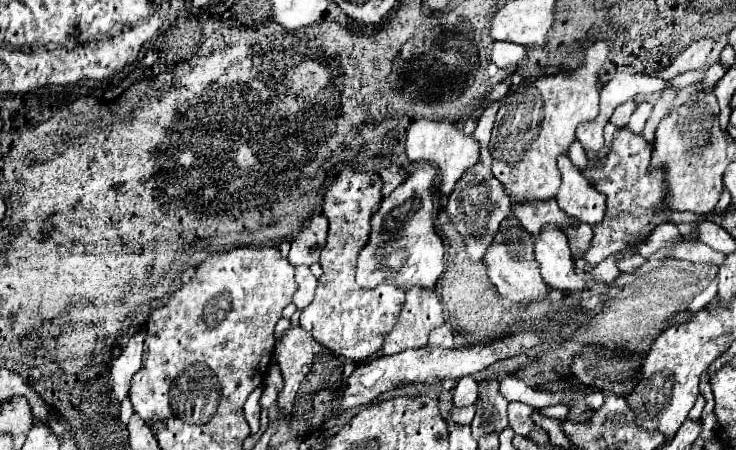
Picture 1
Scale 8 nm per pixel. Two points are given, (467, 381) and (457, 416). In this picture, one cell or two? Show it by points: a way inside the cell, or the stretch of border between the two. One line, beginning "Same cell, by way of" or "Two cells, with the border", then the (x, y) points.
Two cells, with the border (454, 407), (465, 408), (476, 404)

